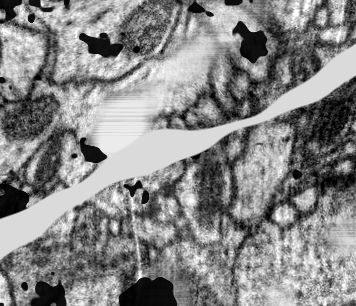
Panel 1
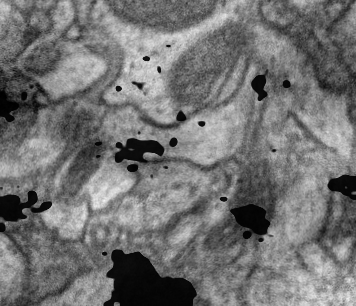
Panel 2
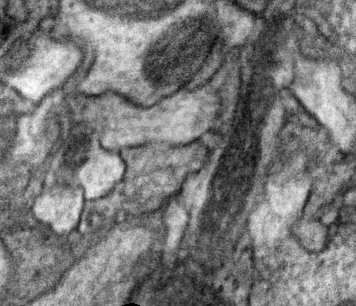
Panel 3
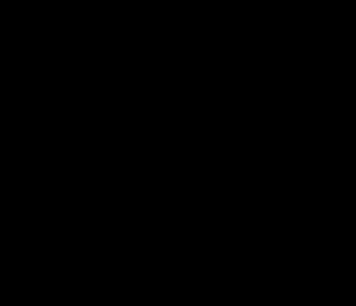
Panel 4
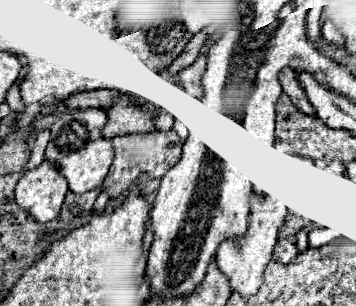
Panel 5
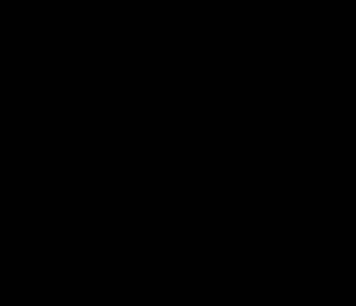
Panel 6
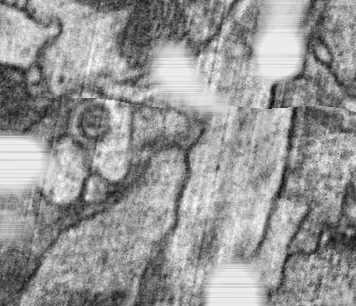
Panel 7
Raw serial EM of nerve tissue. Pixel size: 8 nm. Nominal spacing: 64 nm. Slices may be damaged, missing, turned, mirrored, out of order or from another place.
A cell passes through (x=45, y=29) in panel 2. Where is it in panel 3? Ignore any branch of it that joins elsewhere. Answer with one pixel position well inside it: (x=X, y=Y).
(x=16, y=9)

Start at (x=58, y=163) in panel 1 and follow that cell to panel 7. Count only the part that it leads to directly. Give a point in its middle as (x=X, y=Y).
(x=103, y=125)

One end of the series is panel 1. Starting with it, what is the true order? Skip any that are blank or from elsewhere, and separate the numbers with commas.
1, 2, 3, 5, 7

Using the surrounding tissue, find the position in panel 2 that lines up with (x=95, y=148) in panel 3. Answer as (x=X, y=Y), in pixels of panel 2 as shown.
(x=108, y=157)

